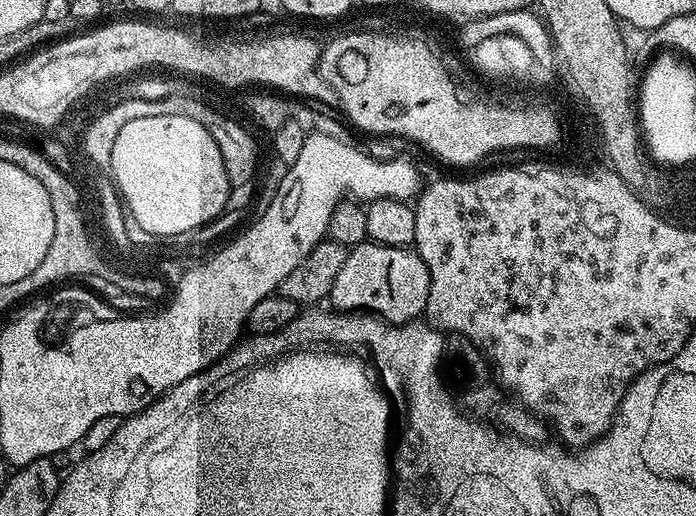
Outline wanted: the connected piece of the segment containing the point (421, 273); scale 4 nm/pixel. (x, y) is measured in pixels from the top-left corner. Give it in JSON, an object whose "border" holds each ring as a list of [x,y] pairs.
{"border":[[[365,242],[348,248],[346,262],[334,278],[330,297],[333,309],[344,314],[375,314],[389,324],[410,324],[424,316],[430,294],[430,270],[411,247]]]}

